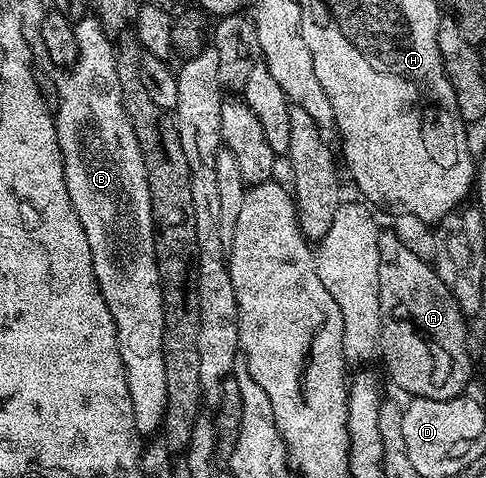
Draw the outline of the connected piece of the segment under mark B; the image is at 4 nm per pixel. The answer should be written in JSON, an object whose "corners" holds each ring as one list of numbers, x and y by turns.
{"corners":[[93,16,75,22,74,35,78,41,78,59,74,66,57,75,58,104,54,114,54,127,64,160,68,196,72,200,76,216,80,216,84,236,88,236,88,248,92,248,92,268,96,272,98,287,116,324,116,340,128,380,128,392,132,396,136,428,139,435,146,436,161,427,162,416,166,411,162,351,164,308,158,261,154,251,154,217,148,192,148,176,134,126,124,112,120,80,116,76,116,46,111,35,106,33,100,20]]}

